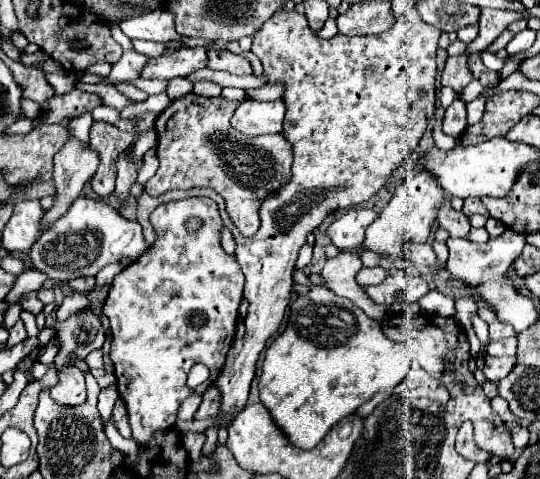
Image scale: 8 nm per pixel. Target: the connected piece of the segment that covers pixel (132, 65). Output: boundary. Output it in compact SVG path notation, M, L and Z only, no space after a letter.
M110 23L111 35L122 46L123 54L119 62L112 65L112 70L100 83L110 85L111 82L131 81L140 77L143 66L149 58L135 51L131 40L122 32L116 23Z

